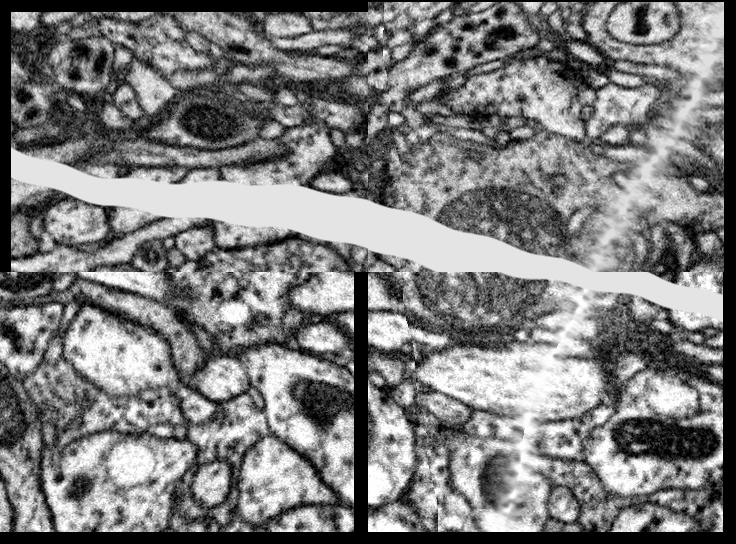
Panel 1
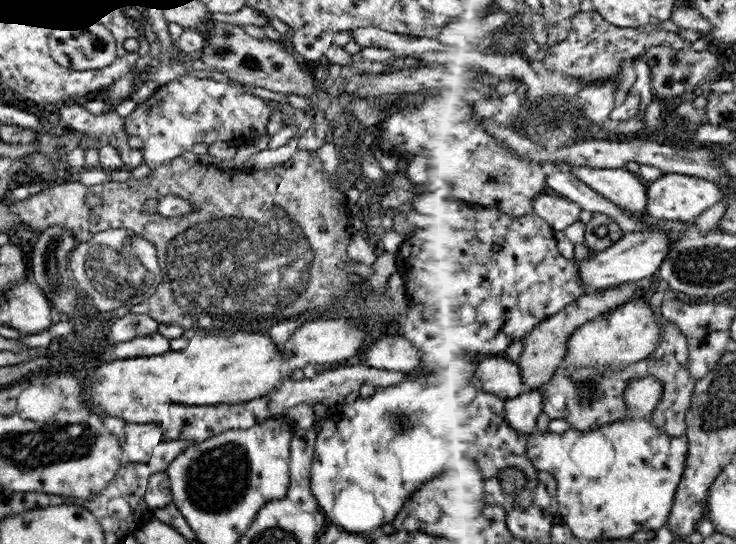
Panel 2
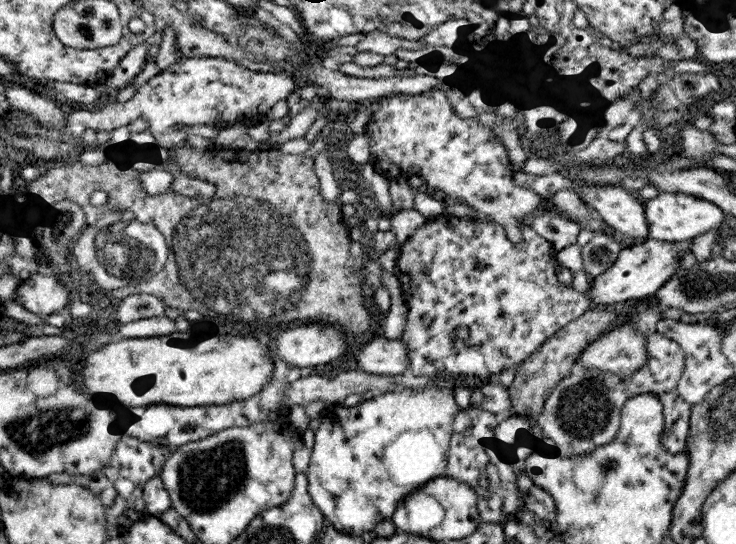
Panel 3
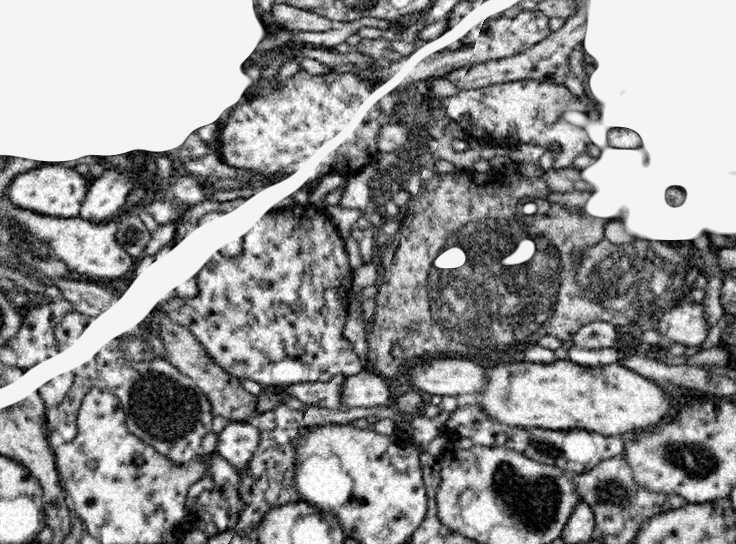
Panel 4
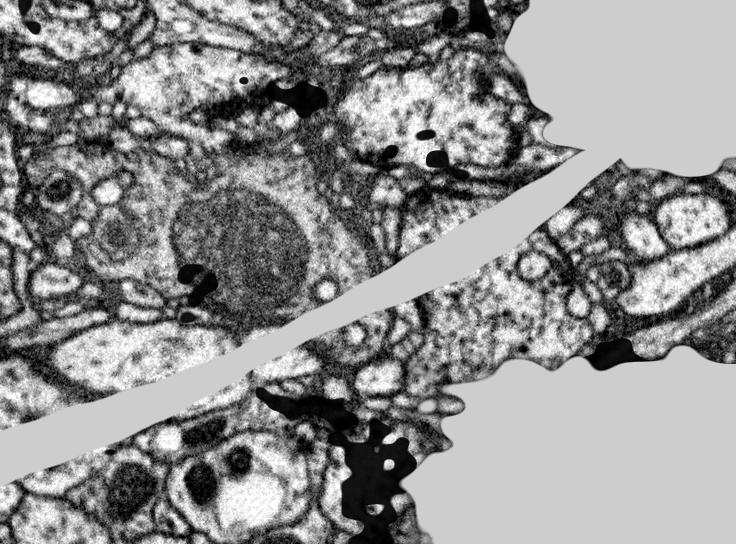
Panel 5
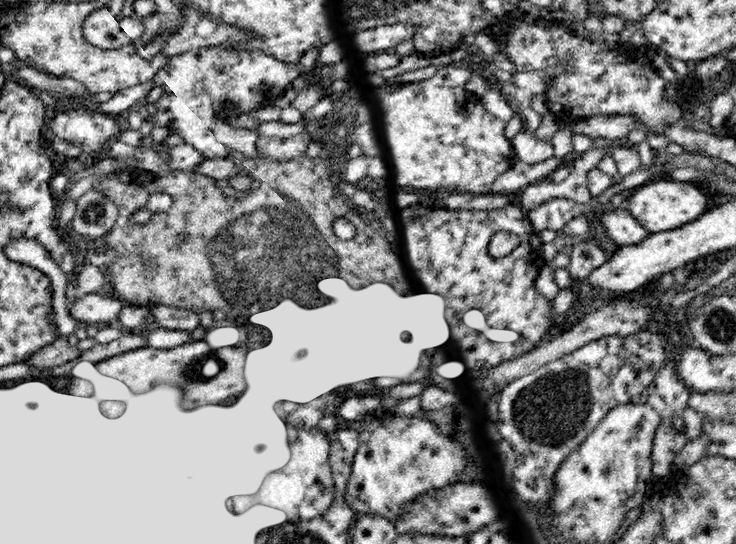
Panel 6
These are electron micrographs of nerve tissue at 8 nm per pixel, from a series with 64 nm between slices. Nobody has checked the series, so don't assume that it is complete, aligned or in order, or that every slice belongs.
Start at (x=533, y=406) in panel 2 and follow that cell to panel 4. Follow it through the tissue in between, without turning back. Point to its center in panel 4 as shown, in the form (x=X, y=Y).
(x=238, y=441)

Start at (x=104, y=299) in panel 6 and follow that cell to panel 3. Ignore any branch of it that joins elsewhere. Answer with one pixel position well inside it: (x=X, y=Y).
(x=42, y=294)

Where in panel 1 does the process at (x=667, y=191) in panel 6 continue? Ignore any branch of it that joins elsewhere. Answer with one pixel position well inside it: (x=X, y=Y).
(x=73, y=221)

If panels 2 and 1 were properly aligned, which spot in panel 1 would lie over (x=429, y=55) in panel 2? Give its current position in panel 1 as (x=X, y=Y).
(x=324, y=47)

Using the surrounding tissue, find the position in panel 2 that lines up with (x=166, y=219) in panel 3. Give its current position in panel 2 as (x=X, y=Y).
(x=161, y=239)

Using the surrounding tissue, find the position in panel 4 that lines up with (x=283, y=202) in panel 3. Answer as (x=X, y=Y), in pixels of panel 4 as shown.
(x=451, y=222)

